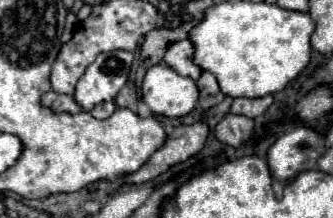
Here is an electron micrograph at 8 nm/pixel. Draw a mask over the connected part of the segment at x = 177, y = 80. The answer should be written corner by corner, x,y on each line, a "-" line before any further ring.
159,63
145,73
141,99
155,115
183,117
195,109
199,89
191,77
183,77
171,67

